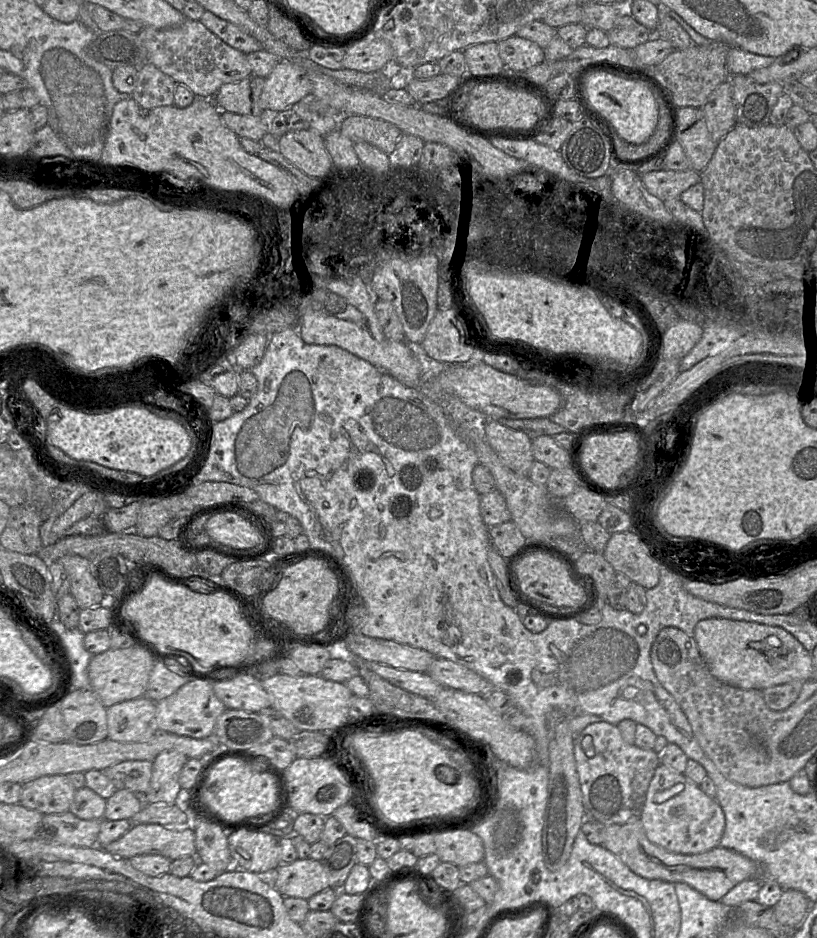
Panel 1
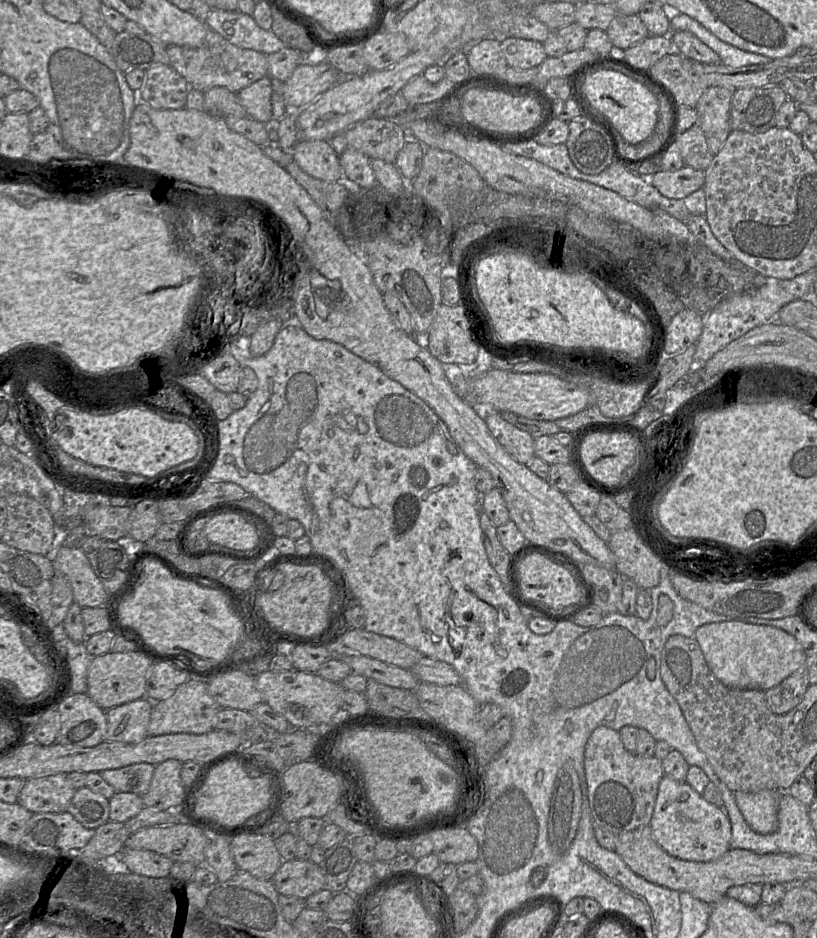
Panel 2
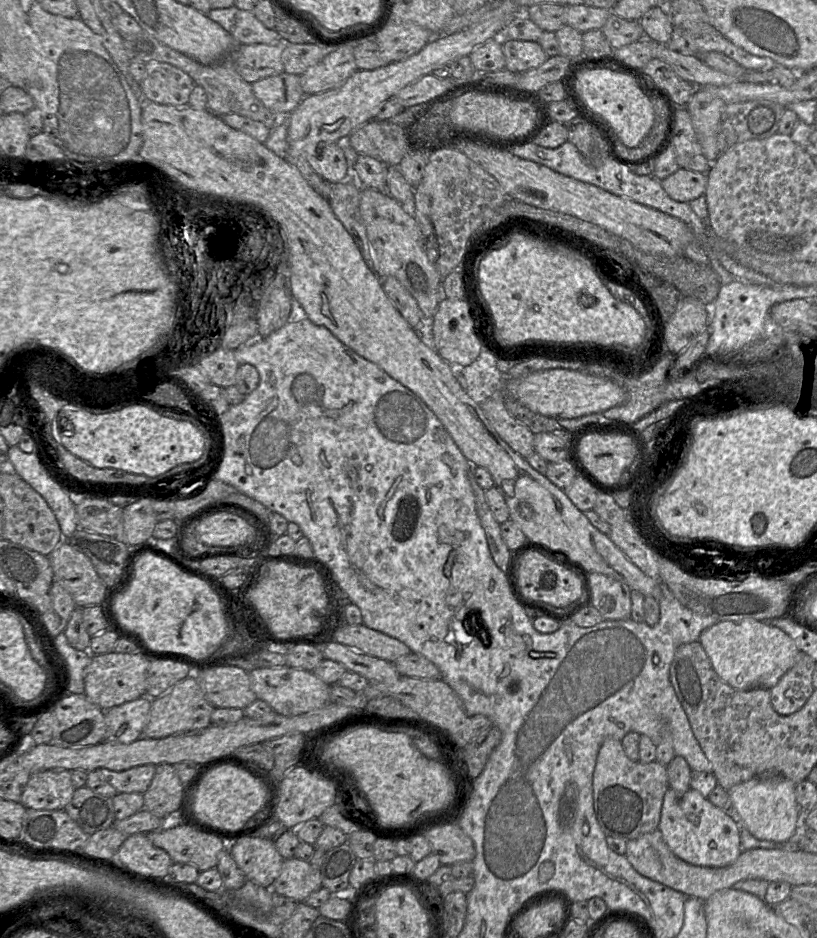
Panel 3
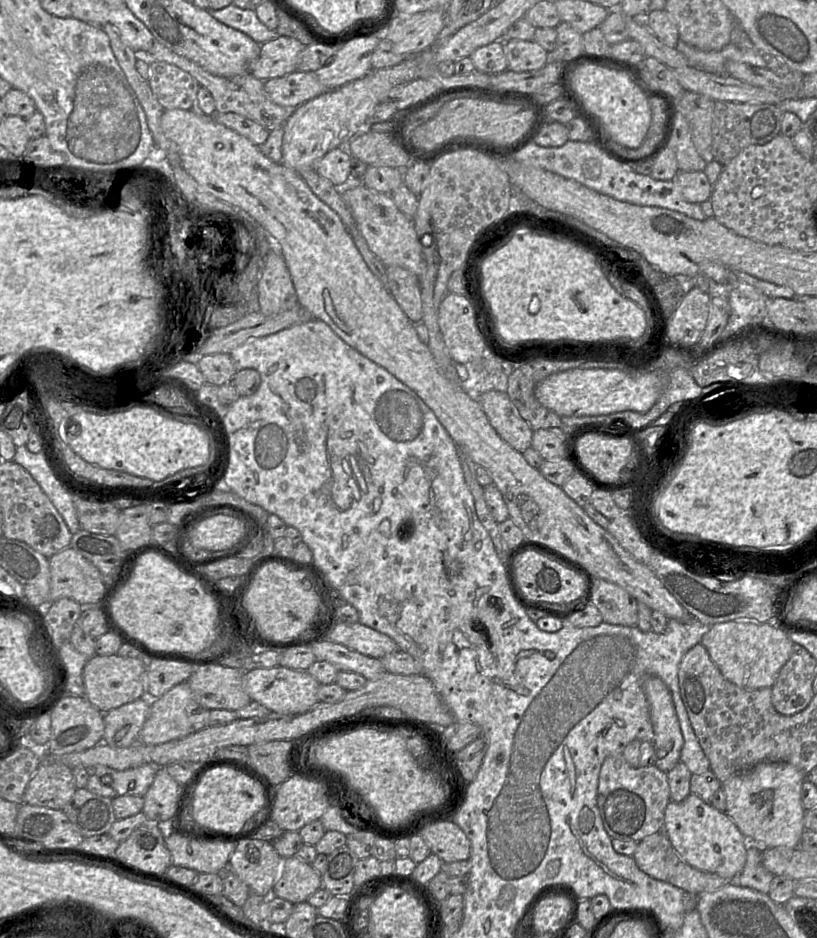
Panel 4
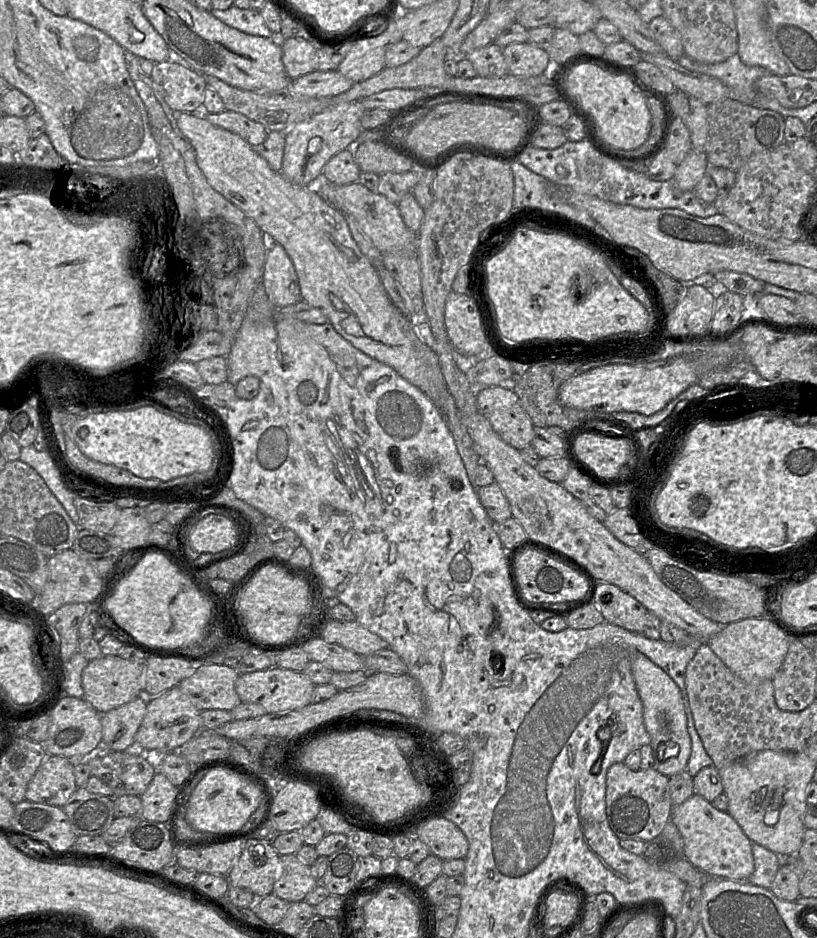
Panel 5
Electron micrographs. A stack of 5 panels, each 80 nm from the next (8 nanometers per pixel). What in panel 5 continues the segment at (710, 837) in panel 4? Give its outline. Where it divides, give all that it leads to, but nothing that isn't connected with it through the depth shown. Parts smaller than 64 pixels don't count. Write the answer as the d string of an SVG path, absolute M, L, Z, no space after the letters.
M694 793L683 803L673 806L670 821L677 826L683 838L683 856L696 868L711 877L735 881L747 881L752 875L752 842L727 812L719 811L711 802Z

